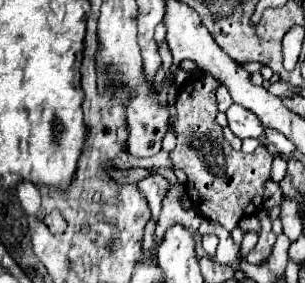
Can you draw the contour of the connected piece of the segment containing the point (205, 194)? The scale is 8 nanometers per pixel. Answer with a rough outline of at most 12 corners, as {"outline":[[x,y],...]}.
{"outline":[[218,80],[178,88],[174,168],[228,232],[262,208],[272,154],[236,152],[216,122]]}

